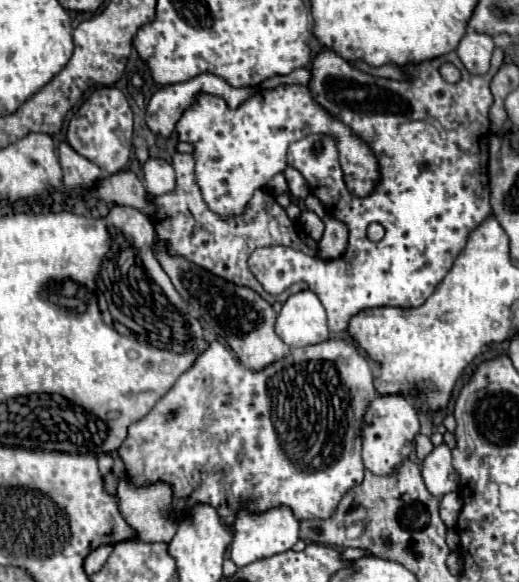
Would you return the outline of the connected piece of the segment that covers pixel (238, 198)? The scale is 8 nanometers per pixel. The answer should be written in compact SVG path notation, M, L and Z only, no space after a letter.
M278 86L274 90L260 90L250 100L246 100L240 108L230 110L224 100L216 96L198 96L198 102L190 106L184 116L178 122L178 138L184 142L190 142L194 146L194 158L196 158L196 180L202 188L202 196L210 210L220 214L222 218L230 218L236 214L242 214L242 208L248 204L252 192L256 188L266 186L266 182L286 168L286 150L290 142L300 140L308 134L330 134L338 140L340 150L340 164L344 170L344 180L356 196L368 196L374 190L374 184L378 182L378 162L370 148L356 136L352 136L350 128L346 128L342 122L334 120L322 106L318 106L306 86Z

